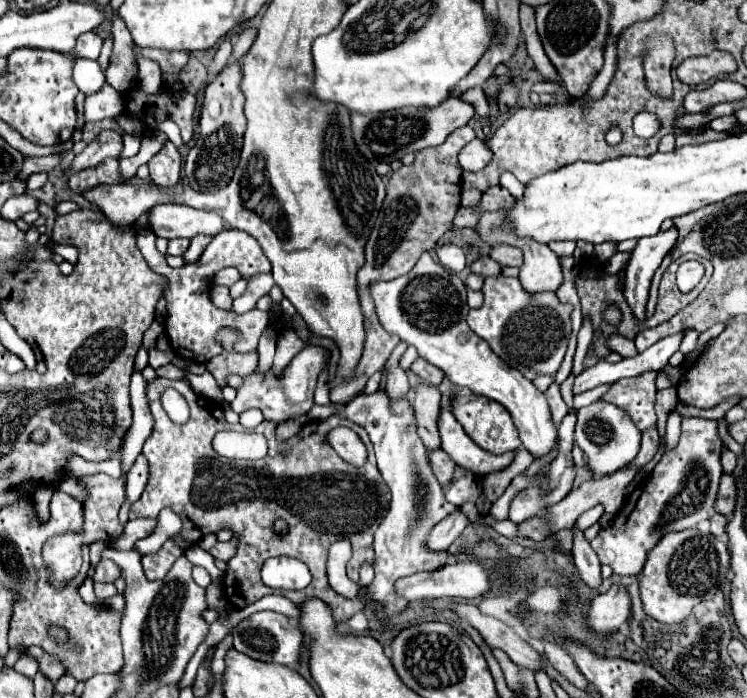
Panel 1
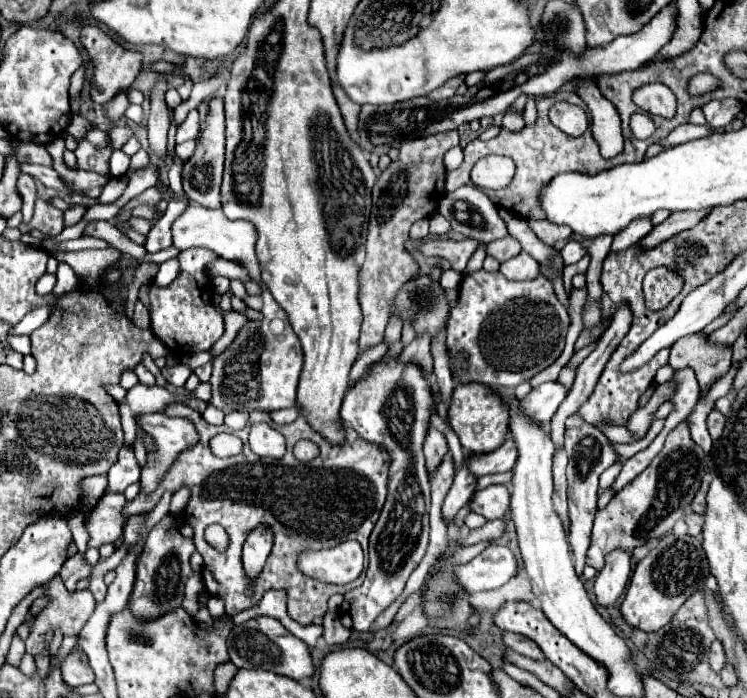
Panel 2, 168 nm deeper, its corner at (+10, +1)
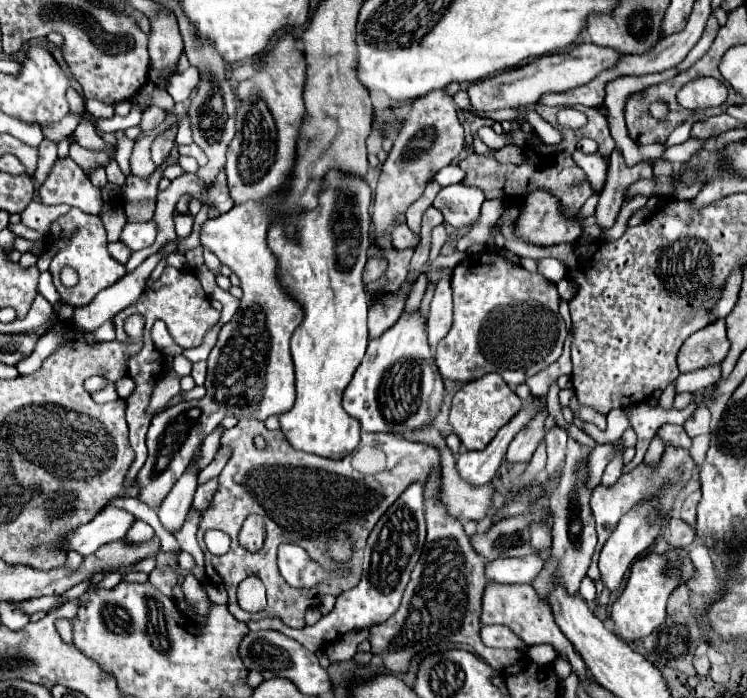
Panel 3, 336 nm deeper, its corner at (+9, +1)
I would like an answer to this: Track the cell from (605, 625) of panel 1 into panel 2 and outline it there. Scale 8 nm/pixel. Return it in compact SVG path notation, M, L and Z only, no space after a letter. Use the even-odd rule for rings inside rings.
M613 550L607 556L605 568L595 578L597 602L605 608L613 606L627 586L629 574L631 574L631 552Z

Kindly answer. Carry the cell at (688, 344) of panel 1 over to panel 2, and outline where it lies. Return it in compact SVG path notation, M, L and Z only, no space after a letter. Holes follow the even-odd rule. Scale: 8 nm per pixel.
M699 334L679 338L671 346L669 364L677 370L679 366L691 366L697 374L701 398L705 400L715 382L719 382L731 368L731 348L709 346Z

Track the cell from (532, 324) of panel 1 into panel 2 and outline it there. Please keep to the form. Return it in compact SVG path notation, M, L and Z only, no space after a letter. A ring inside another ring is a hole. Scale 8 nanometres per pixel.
M479 270L467 274L459 288L459 300L451 308L447 322L447 342L451 350L465 350L469 354L469 366L463 372L457 372L463 382L481 382L489 386L515 388L517 384L531 380L535 374L551 366L565 346L565 334L569 328L569 314L553 292L553 284L545 276L535 280L511 282L501 272Z

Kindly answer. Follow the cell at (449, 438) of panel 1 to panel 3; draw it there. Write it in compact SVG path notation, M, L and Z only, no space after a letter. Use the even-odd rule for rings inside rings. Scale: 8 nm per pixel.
M540 410L538 418L534 418L534 422L530 422L530 426L526 426L526 430L520 430L514 440L508 446L506 452L506 462L528 462L534 454L534 450L538 448L538 444L544 440L544 422L546 422L548 412Z

